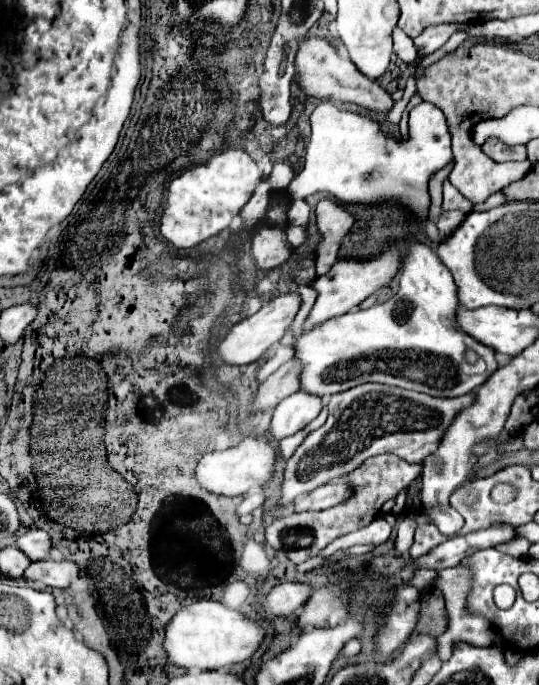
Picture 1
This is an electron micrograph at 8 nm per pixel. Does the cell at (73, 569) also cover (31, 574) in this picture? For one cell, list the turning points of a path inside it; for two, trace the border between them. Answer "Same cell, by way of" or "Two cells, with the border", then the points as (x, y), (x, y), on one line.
Same cell, by way of (34, 571)

